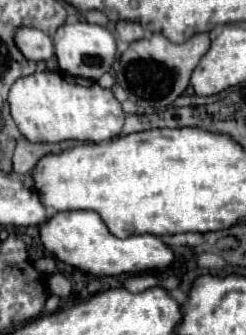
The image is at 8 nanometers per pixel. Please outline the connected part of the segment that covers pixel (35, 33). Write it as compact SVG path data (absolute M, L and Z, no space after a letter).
M19 28L17 46L21 48L23 56L33 62L47 62L53 56L51 38L37 28Z

